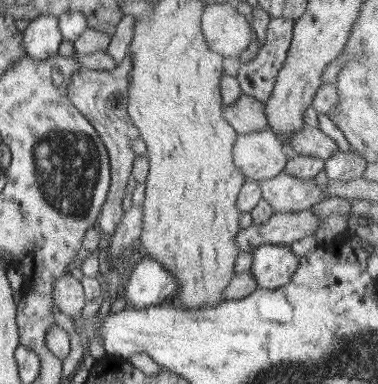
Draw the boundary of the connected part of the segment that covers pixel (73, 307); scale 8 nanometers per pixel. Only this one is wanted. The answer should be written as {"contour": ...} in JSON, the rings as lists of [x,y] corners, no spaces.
{"contour":[[[70,273],[64,275],[52,284],[52,299],[58,311],[64,315],[76,317],[86,305],[84,289],[81,282],[74,278]]]}

